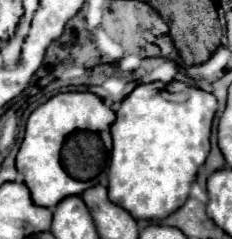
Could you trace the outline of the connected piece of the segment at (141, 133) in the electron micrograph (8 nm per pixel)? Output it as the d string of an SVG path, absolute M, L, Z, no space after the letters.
M170 82L164 86L152 88L150 84L138 84L116 110L116 122L110 126L114 148L110 158L110 176L108 176L108 192L110 200L122 208L126 208L134 218L140 220L160 220L178 210L190 192L190 184L196 178L198 168L204 164L210 152L210 132L212 120L216 114L216 98L214 94L188 86L184 82Z

